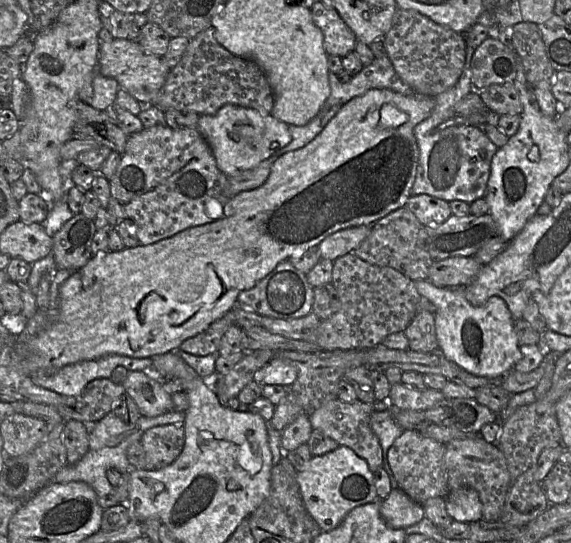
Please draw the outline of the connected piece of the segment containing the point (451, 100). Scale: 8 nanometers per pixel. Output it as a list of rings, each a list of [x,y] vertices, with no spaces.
[[[465,65],[453,88],[435,96],[435,108],[431,115],[414,129],[419,161],[412,195],[427,194],[447,202],[461,200],[469,204],[486,195],[492,159],[499,148],[479,127],[457,124],[454,118],[454,106],[474,89],[469,67]]]

